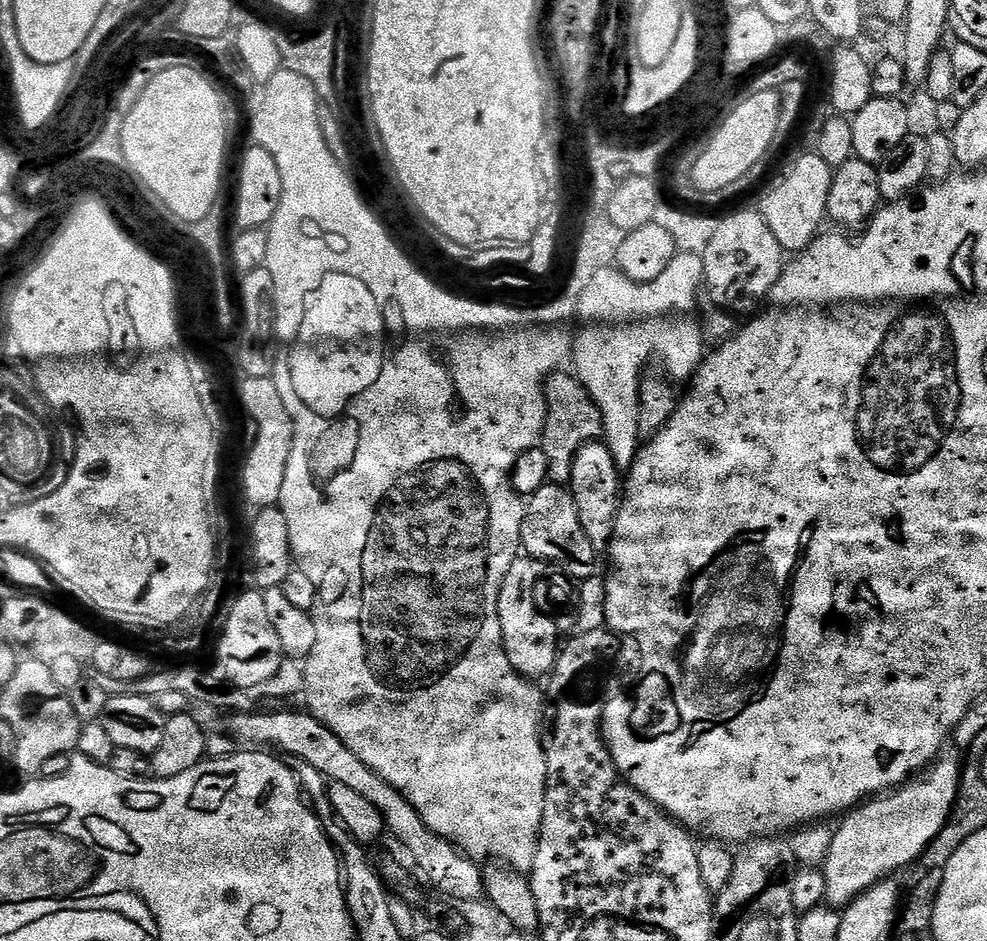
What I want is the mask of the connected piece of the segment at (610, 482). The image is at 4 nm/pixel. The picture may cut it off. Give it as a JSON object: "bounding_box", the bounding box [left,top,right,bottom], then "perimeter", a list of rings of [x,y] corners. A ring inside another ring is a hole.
{"bounding_box":[570,440,622,549],"perimeter":[[[592,440],[578,450],[578,454],[572,463],[570,495],[574,498],[574,506],[578,506],[578,522],[582,522],[582,530],[586,534],[589,545],[593,549],[607,549],[611,545],[613,536],[616,535],[616,515],[622,499],[622,476],[616,467],[610,450],[600,440]]]}

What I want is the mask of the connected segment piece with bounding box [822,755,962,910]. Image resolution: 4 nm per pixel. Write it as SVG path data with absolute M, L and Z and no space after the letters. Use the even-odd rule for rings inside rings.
M946 756L935 763L936 772L927 773L928 780L922 781L921 784L909 783L895 794L879 802L865 803L843 817L842 823L835 829L833 844L829 846L828 856L822 865L826 900L833 909L846 909L853 900L859 899L869 889L887 881L884 880L887 876L902 871L907 864L912 864L915 860L919 861L928 847L936 841L940 831L950 823L956 806L956 797L960 795L962 764L954 757Z

